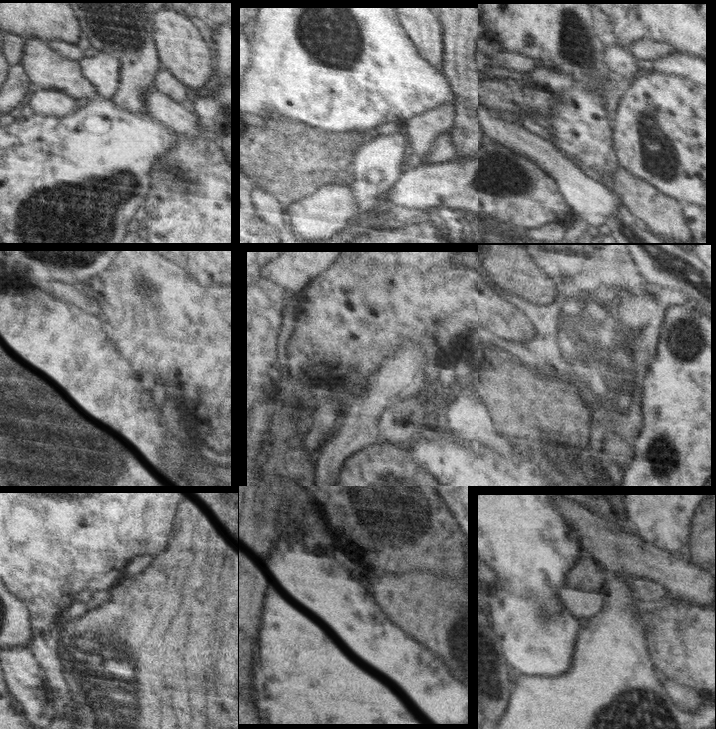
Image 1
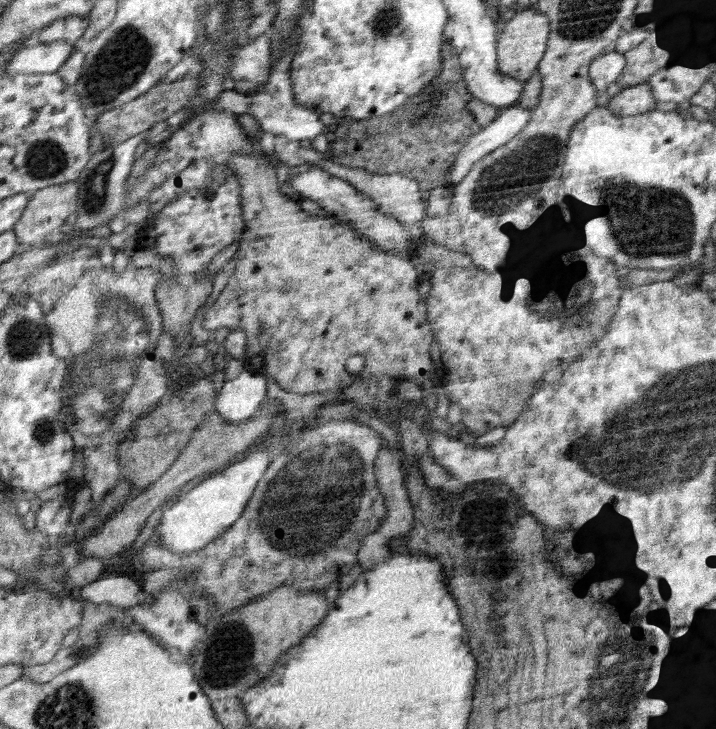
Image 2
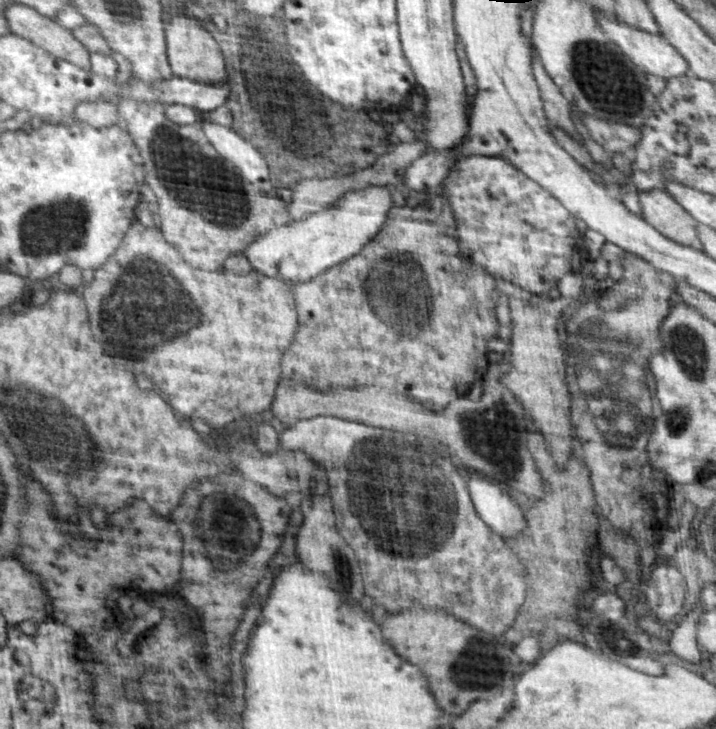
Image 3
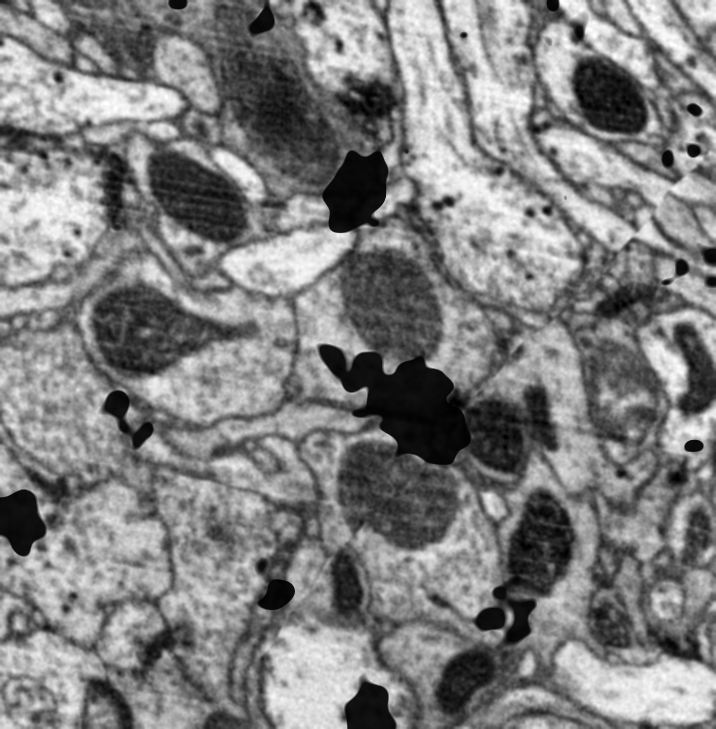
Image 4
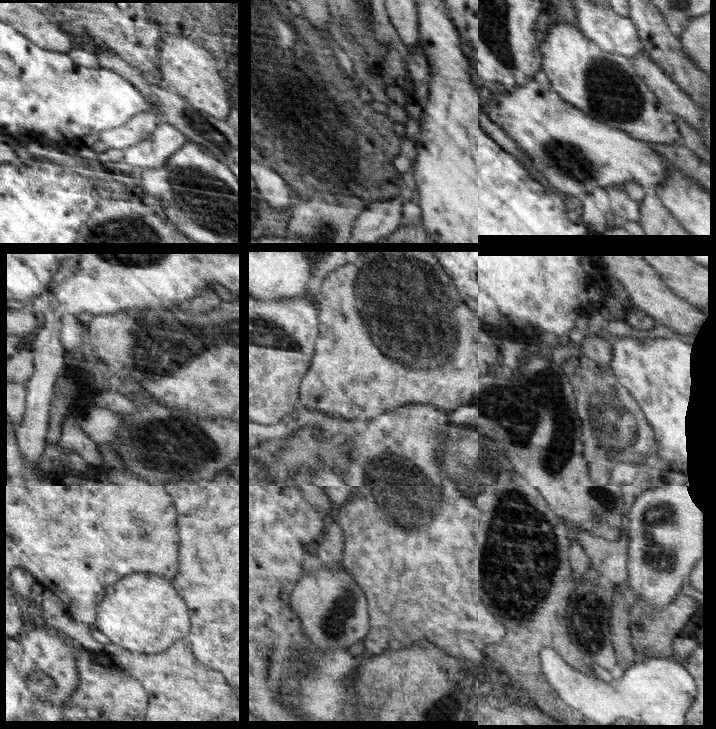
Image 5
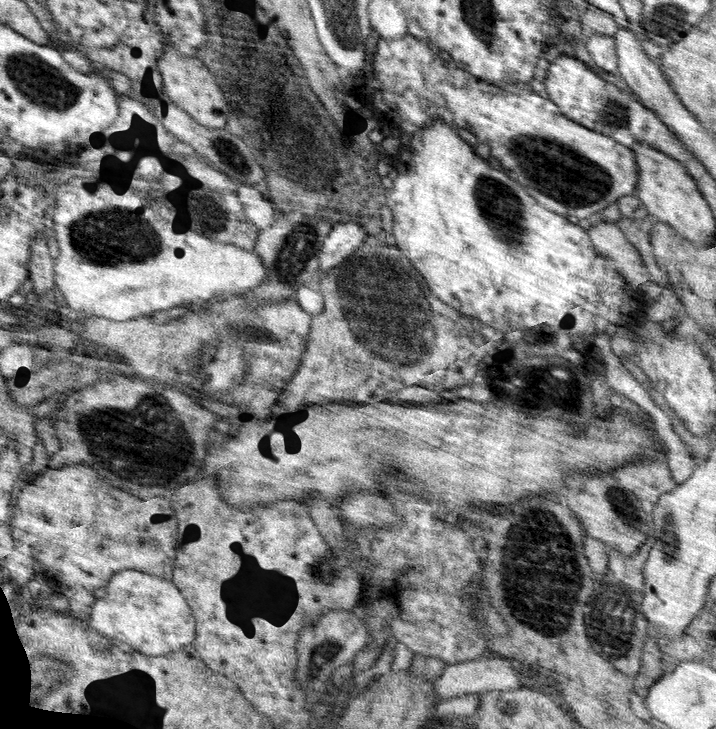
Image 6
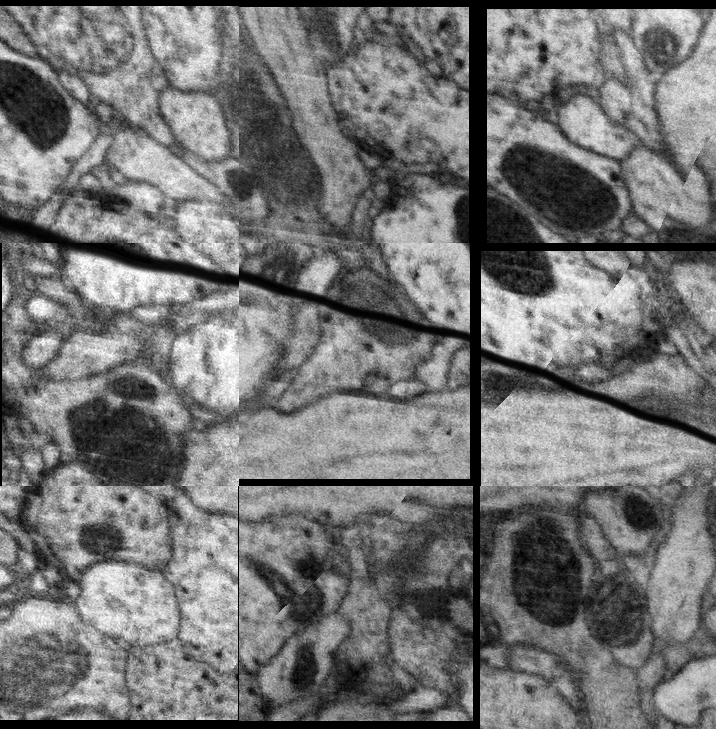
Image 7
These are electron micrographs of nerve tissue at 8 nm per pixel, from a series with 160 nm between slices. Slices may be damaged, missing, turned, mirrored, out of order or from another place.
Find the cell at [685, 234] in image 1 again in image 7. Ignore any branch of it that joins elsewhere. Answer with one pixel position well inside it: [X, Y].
[709, 294]

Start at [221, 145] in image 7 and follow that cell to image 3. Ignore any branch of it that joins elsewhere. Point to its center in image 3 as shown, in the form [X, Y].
[192, 52]

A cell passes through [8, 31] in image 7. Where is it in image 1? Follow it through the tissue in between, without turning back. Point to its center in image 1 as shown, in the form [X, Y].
[47, 69]

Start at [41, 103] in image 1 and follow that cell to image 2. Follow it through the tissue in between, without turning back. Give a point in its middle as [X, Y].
[635, 100]

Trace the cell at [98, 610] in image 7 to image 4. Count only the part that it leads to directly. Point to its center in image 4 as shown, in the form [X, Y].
[132, 635]

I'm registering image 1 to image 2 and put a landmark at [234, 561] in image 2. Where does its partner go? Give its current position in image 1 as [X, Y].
[463, 563]

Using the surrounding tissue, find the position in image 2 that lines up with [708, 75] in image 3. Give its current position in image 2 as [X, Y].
[7, 75]

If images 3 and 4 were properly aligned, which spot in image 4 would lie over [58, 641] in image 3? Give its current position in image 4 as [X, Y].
[51, 648]

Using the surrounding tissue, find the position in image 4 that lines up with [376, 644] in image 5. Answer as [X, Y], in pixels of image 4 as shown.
[374, 645]

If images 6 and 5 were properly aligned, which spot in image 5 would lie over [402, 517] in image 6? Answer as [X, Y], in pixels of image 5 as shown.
[404, 512]

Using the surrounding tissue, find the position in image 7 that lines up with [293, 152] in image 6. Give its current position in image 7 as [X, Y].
[281, 175]

